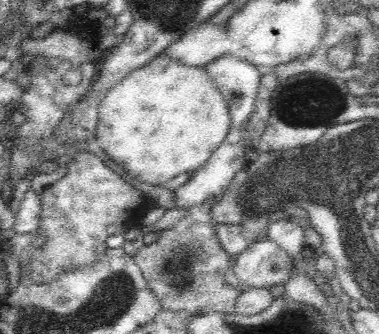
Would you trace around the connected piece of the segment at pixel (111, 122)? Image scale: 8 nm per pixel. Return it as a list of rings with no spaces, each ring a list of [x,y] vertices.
[[[167,52],[134,70],[101,100],[97,143],[131,177],[152,187],[181,173],[192,174],[205,165],[229,133],[231,116],[225,98],[204,67],[185,65],[169,58]]]

